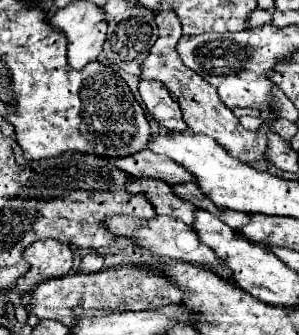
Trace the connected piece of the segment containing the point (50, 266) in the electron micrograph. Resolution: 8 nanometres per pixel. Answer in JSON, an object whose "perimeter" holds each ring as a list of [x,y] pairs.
{"perimeter":[[[38,240],[24,250],[24,258],[30,264],[30,270],[18,278],[16,288],[22,294],[22,306],[32,314],[32,292],[38,284],[60,278],[72,270],[72,250],[66,242],[60,240]]]}

